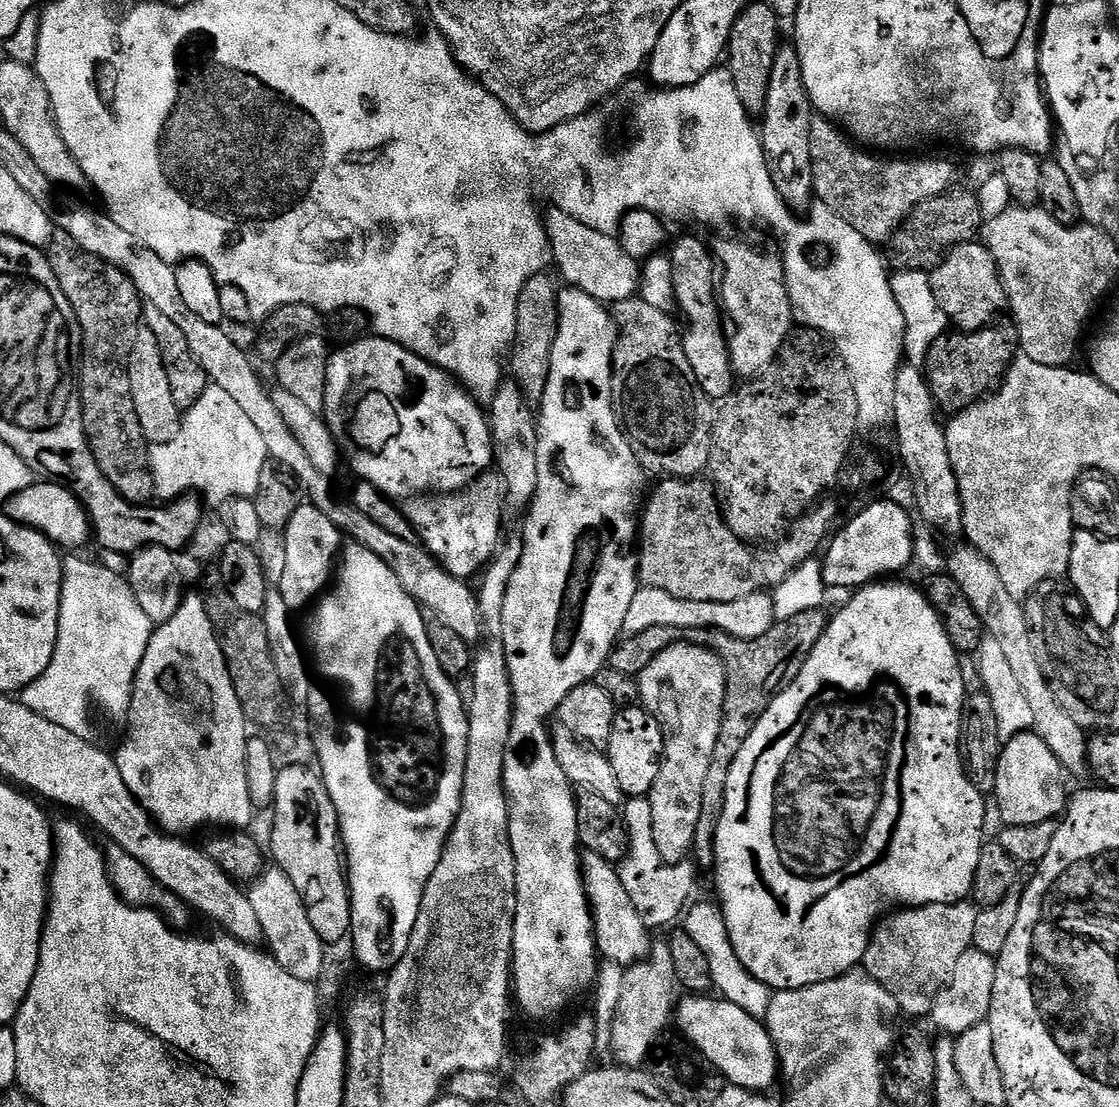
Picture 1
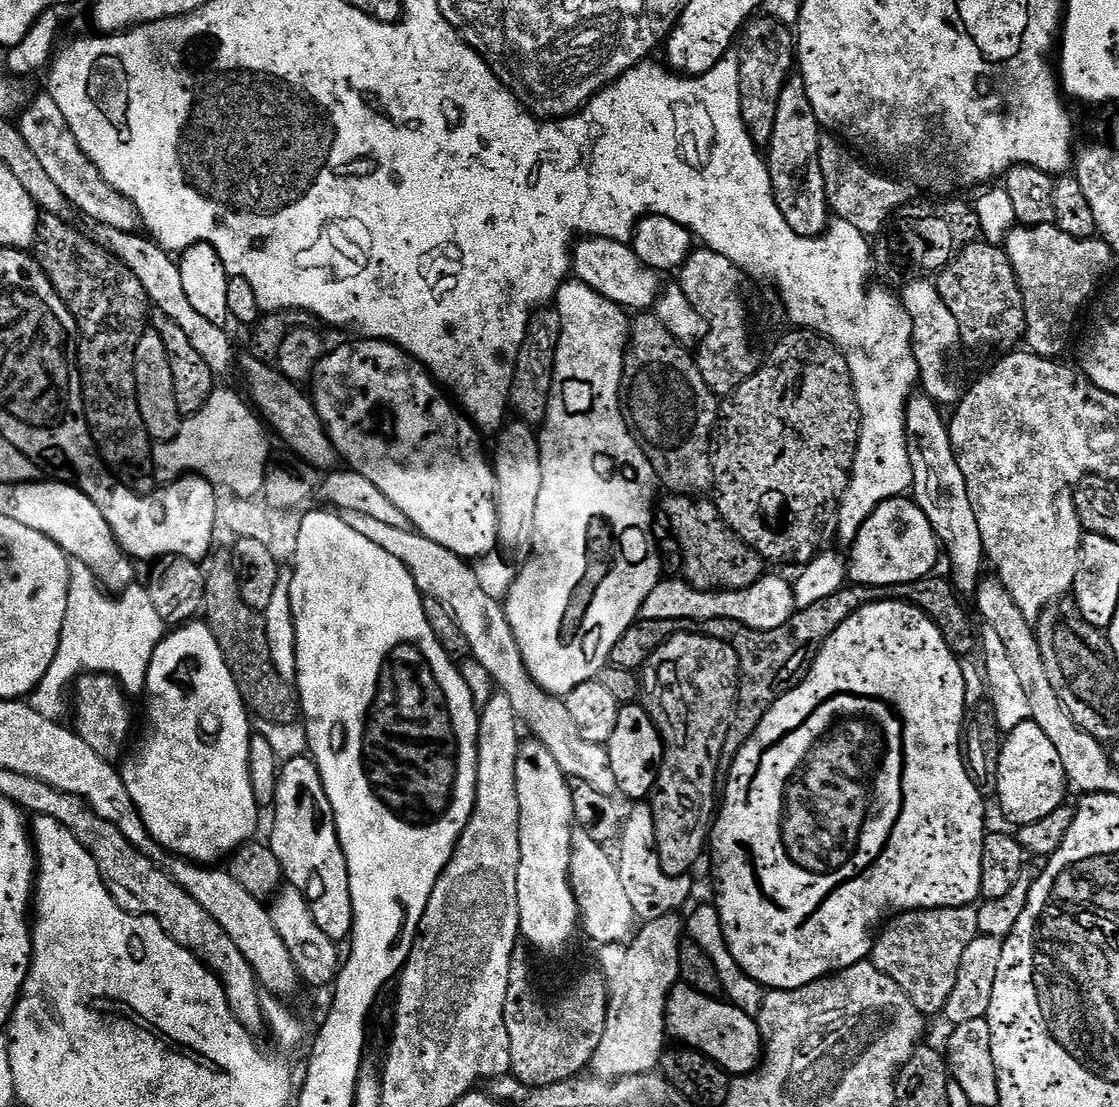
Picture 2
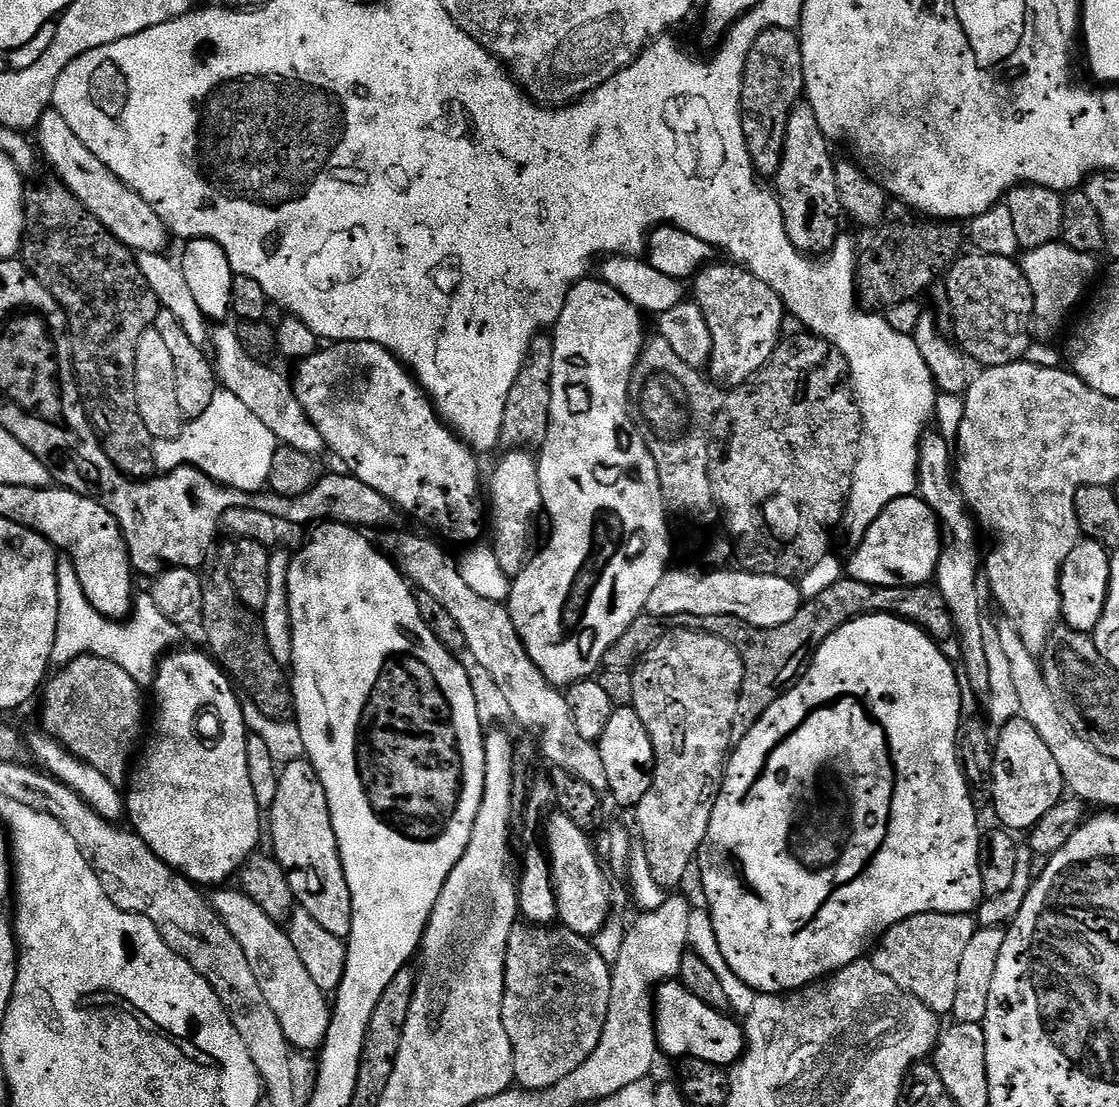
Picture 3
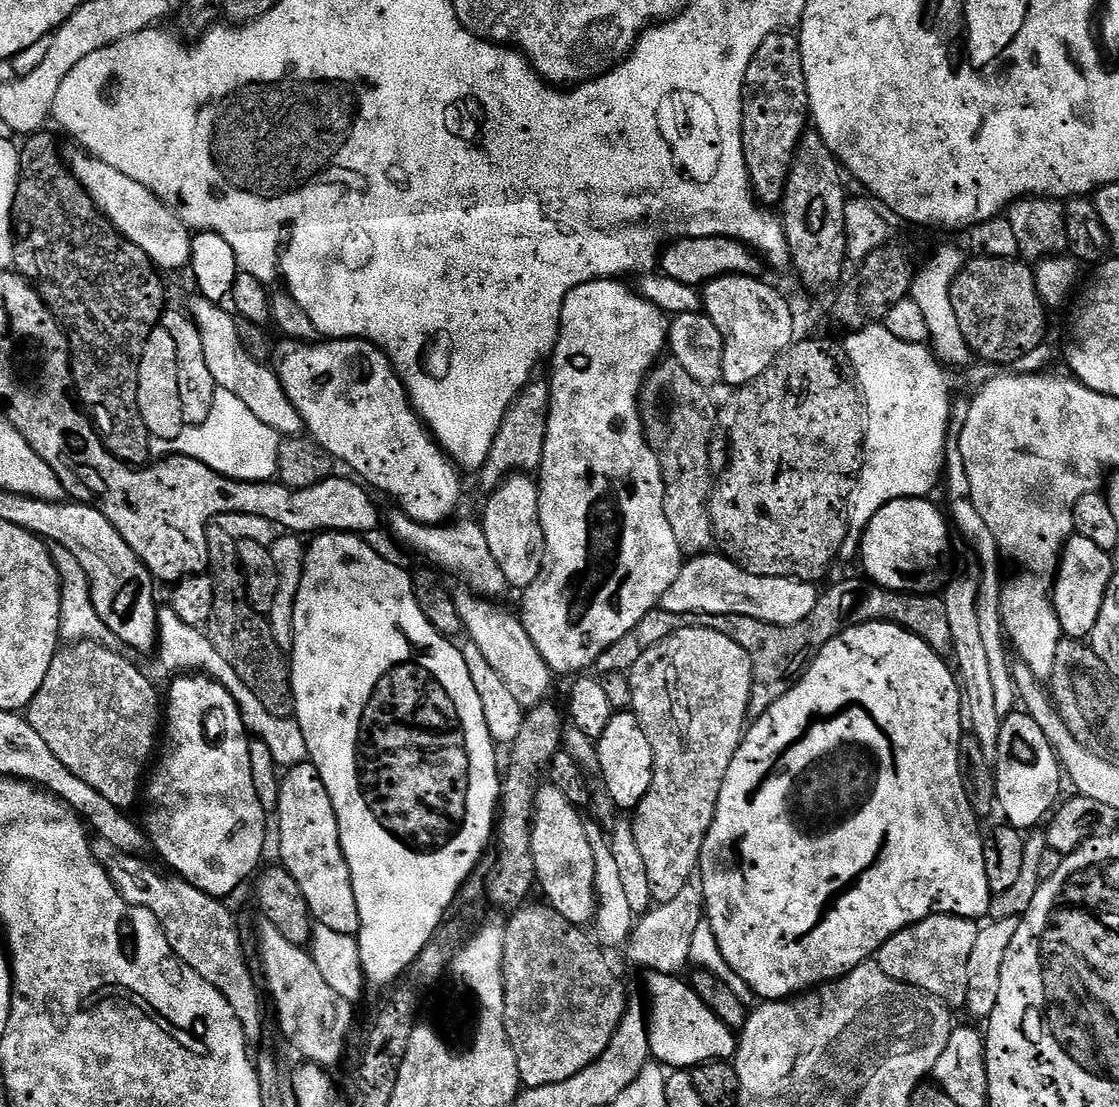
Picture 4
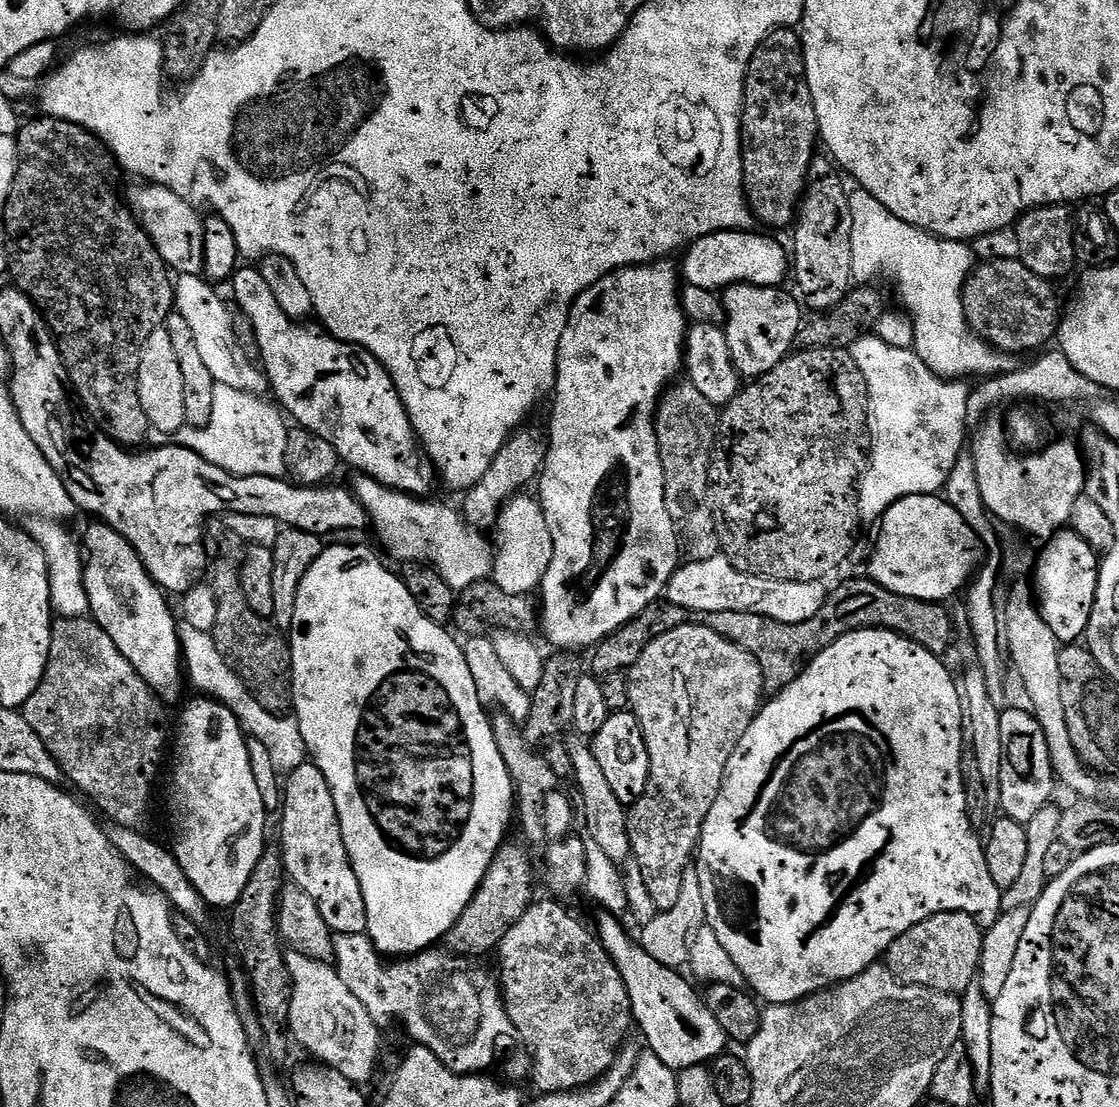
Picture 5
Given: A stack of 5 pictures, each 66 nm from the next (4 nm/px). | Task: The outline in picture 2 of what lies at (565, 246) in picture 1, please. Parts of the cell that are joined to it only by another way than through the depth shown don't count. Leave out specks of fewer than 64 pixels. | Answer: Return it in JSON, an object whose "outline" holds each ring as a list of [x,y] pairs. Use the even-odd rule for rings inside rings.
{"outline":[[[597,236],[581,239],[572,249],[572,272],[579,283],[590,286],[625,310],[651,309],[662,291],[661,277],[657,271],[638,258],[631,243],[623,244],[617,240]]]}

